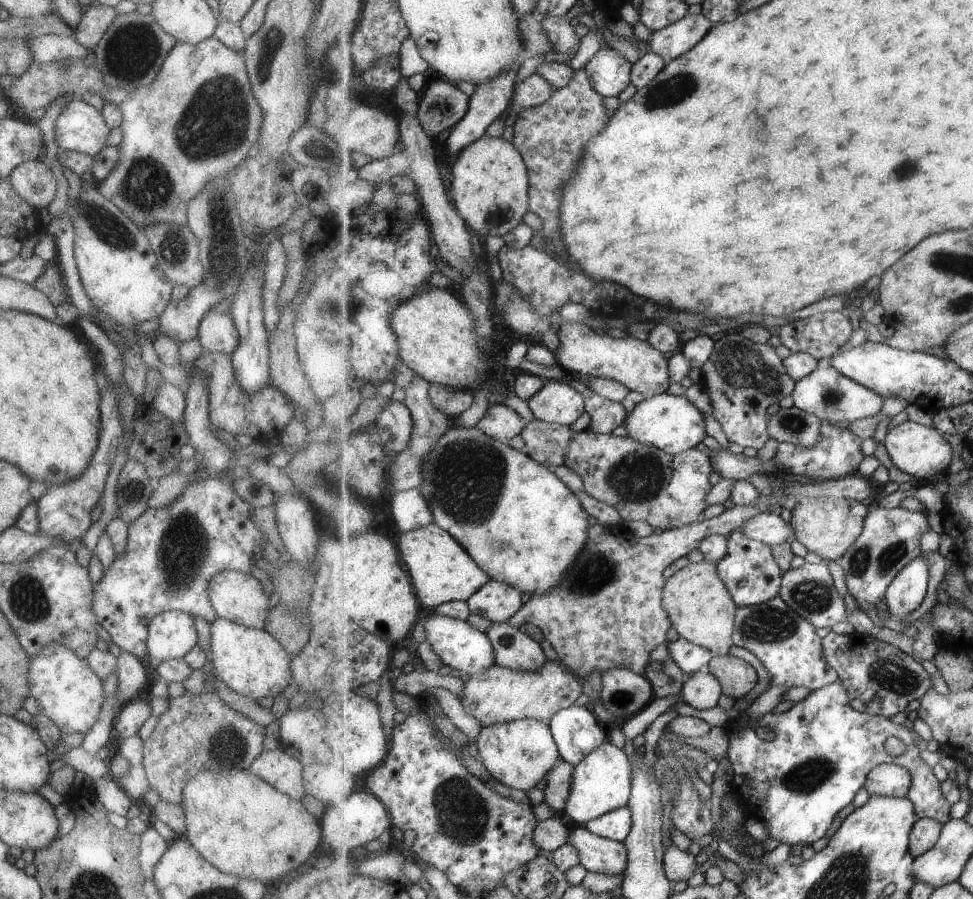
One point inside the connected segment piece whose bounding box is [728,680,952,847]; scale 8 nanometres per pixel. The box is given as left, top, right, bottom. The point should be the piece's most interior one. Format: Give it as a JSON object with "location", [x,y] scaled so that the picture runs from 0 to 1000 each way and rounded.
{"location":[847,833]}

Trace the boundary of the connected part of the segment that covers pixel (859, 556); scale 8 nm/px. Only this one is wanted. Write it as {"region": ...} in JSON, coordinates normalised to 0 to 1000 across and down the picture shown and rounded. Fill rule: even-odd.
{"region":[[[922,564],[919,566],[896,565],[890,576],[886,595],[877,607],[863,621],[869,636],[869,644],[875,661],[882,673],[881,677],[889,681],[891,676],[901,676],[901,672],[911,665],[912,655],[920,642],[937,624],[949,616],[948,594],[955,587],[953,570],[938,568]]]}

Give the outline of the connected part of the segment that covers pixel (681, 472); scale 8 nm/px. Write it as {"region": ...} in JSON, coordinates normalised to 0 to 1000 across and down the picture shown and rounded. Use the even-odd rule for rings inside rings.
{"region":[[[601,477],[597,482],[592,483],[591,487],[587,491],[587,498],[582,505],[581,517],[598,532],[601,546],[606,552],[632,565],[641,580],[663,580],[669,583],[669,585],[672,585],[672,587],[678,587],[680,591],[684,591],[686,588],[693,588],[710,582],[716,582],[718,574],[720,574],[720,570],[728,564],[727,561],[725,561],[725,554],[727,554],[727,547],[731,545],[731,534],[729,534],[729,529],[731,529],[731,525],[734,524],[731,512],[731,507],[723,497],[712,497],[711,499],[705,501],[697,506],[691,506],[677,501],[674,496],[654,491],[646,484],[635,486],[625,484],[624,482],[613,482],[612,479]]]}

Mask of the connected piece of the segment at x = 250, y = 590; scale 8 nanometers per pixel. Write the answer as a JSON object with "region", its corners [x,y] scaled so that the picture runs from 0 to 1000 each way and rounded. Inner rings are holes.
{"region":[[[248,635],[221,637],[214,645],[214,664],[224,686],[259,700],[272,701],[276,677],[275,663],[259,638],[252,638]]]}

